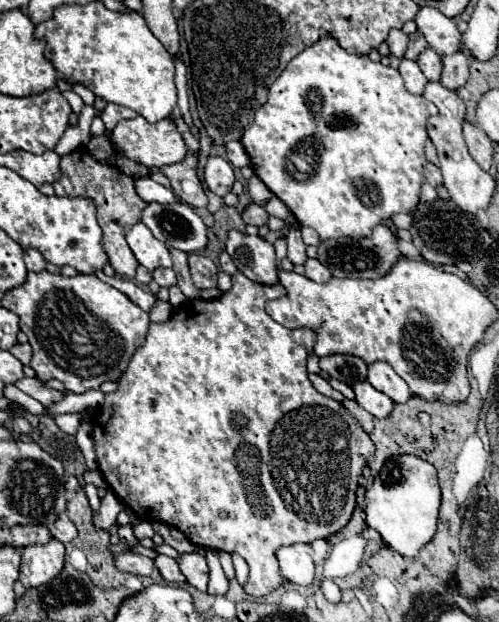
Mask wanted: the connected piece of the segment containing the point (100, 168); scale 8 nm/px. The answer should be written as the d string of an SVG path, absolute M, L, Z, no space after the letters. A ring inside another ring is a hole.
M74 150L60 160L62 176L54 182L56 196L82 196L92 198L96 210L98 210L98 224L102 226L102 246L106 250L110 266L116 270L118 276L134 278L138 260L134 258L130 246L126 244L126 232L140 222L140 214L146 208L146 202L134 192L134 178L126 176L124 172L118 172L118 168L96 162L86 150Z

